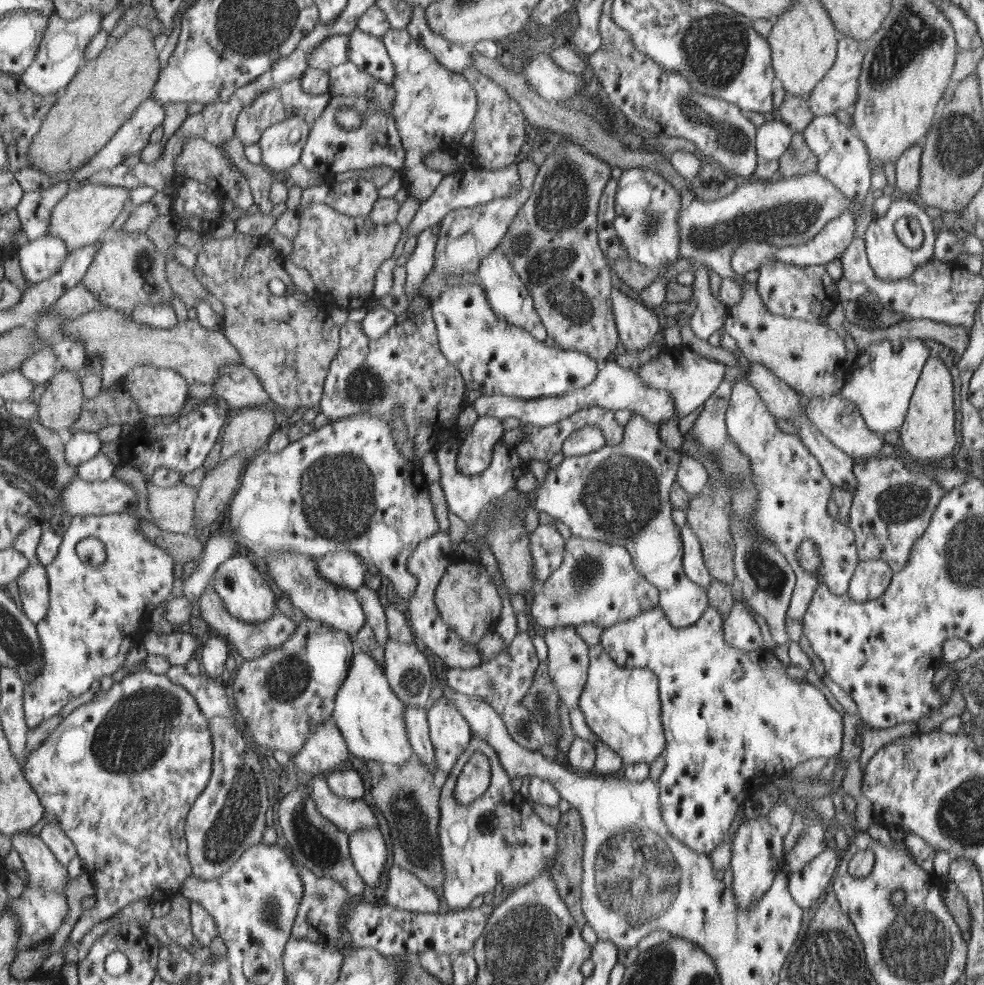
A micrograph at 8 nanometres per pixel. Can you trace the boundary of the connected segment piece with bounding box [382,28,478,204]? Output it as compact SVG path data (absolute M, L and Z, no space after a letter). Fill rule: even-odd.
M390 28L382 40L396 68L390 85L395 92L393 116L396 129L406 150L406 159L400 168L403 186L408 188L409 196L422 204L445 177L441 171L426 167L424 158L434 150L450 155L458 152L456 146L472 127L477 112L476 89L463 74L448 70L425 46L413 40L406 29Z

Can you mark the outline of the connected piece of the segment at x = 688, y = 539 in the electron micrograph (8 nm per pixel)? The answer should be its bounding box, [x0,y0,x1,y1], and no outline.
[682,524,712,589]

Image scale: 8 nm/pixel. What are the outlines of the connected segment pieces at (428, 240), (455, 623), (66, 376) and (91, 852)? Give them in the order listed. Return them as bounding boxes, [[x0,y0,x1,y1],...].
[[405,224,441,302],[434,562,502,645],[38,371,84,436],[22,667,214,948]]

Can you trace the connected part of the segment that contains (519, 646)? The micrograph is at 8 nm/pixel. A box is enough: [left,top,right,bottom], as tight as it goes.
[446,632,562,753]

